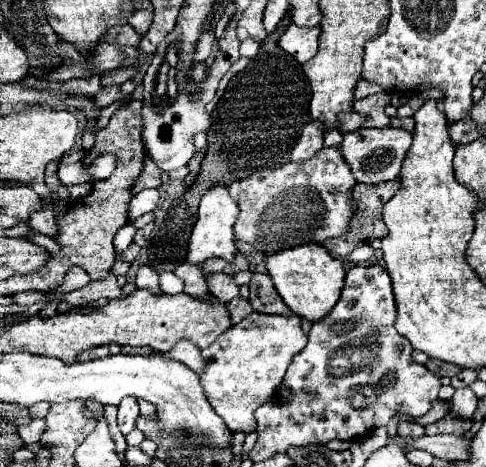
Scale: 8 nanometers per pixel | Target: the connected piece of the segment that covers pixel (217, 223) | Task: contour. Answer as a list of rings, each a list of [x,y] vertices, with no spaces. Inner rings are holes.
[[[223,182],[213,184],[201,198],[199,202],[199,212],[197,212],[197,222],[189,240],[189,250],[187,250],[187,262],[191,264],[203,264],[207,258],[219,256],[225,260],[231,260],[237,252],[235,248],[235,236],[233,236],[233,224],[239,216],[237,204],[231,200],[227,186]]]

